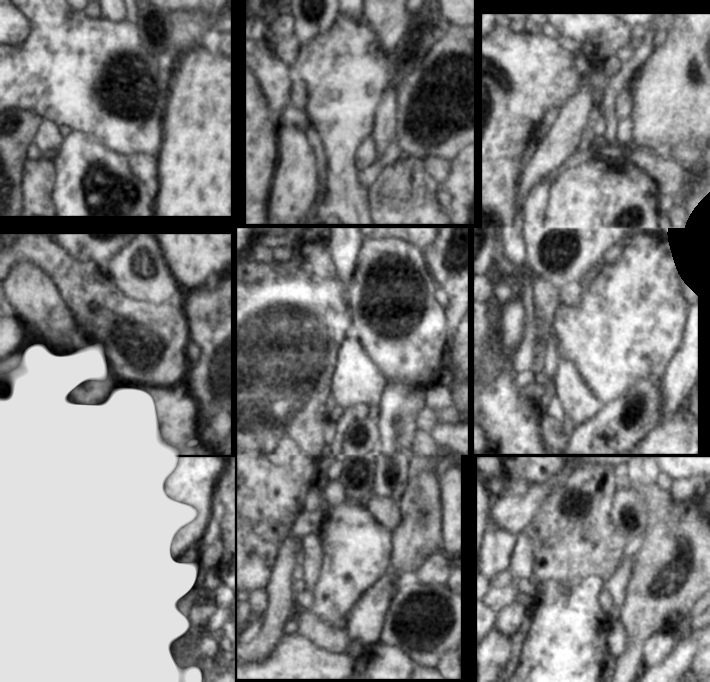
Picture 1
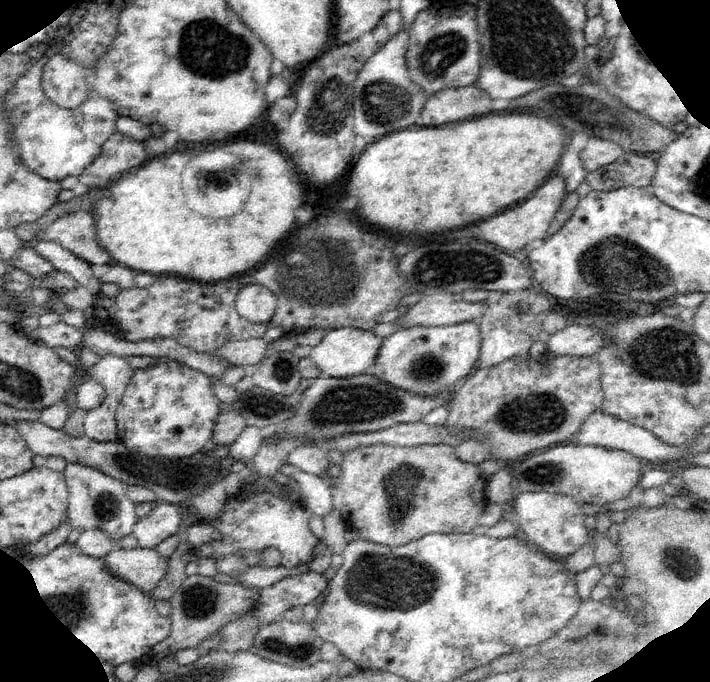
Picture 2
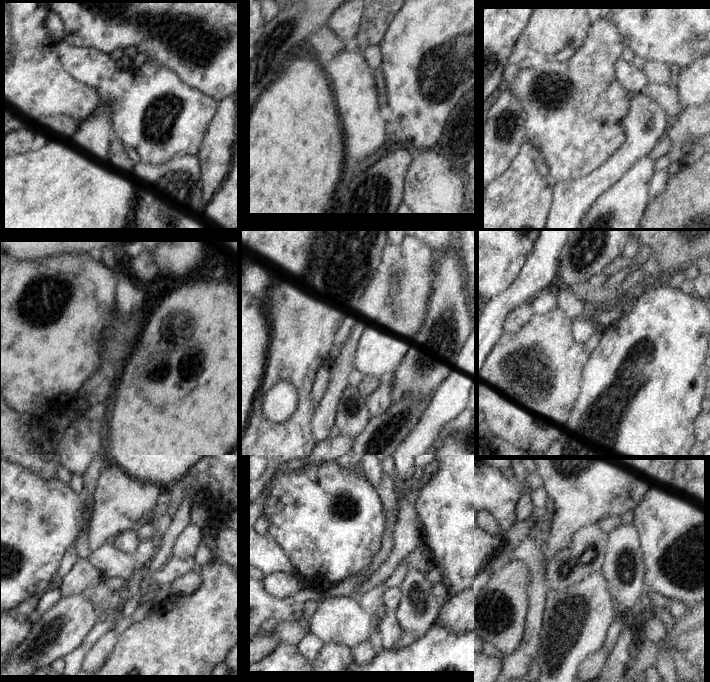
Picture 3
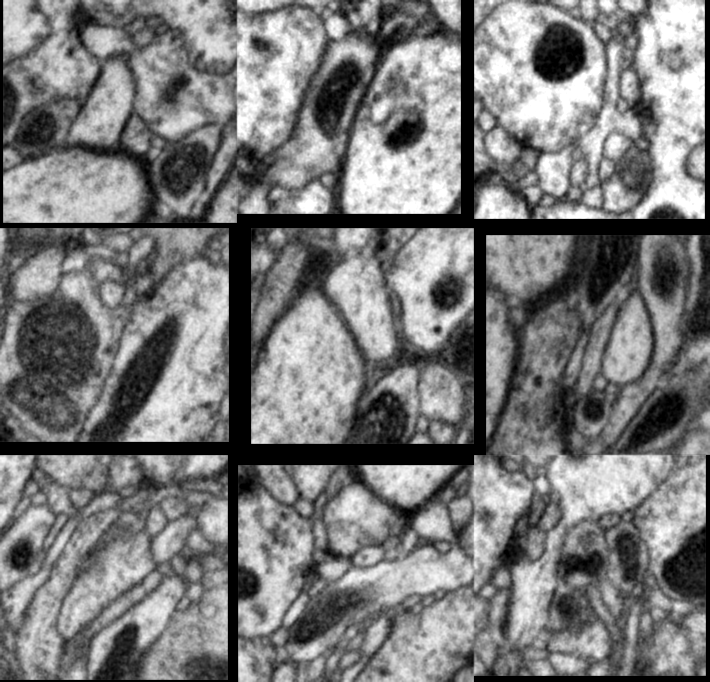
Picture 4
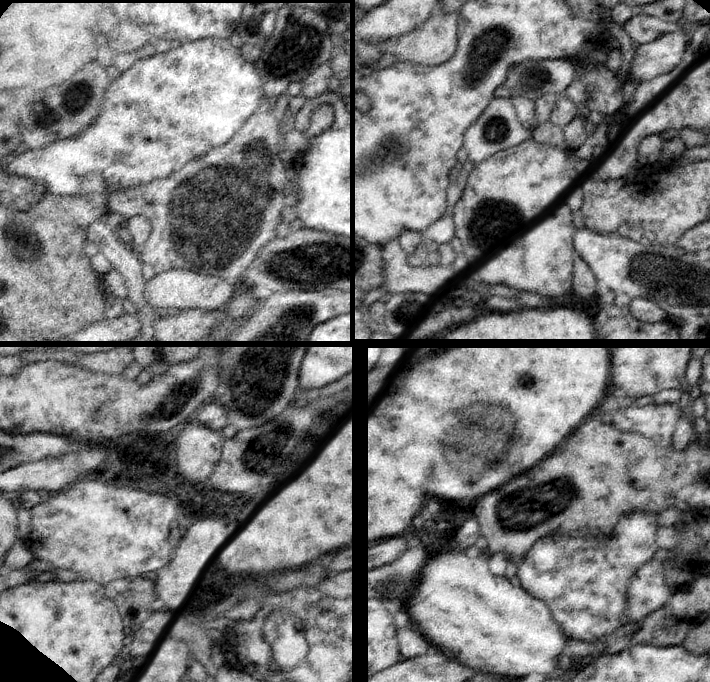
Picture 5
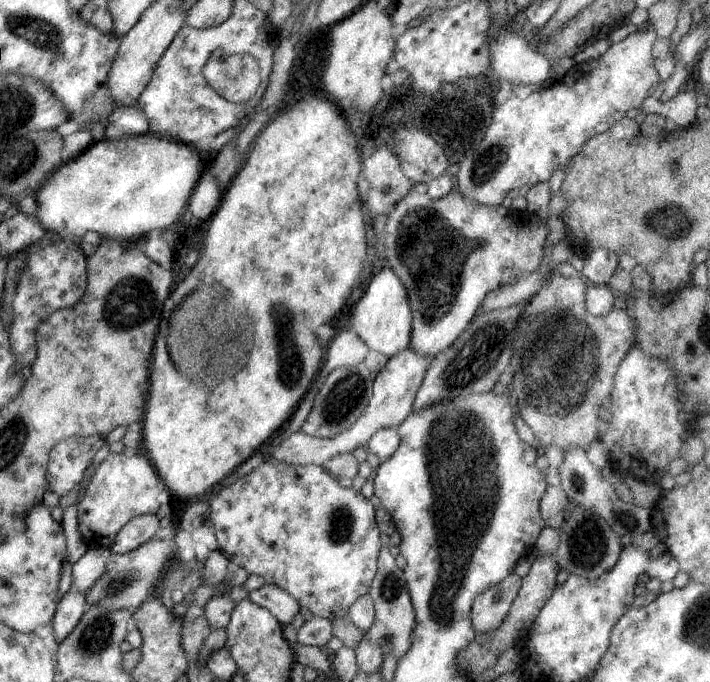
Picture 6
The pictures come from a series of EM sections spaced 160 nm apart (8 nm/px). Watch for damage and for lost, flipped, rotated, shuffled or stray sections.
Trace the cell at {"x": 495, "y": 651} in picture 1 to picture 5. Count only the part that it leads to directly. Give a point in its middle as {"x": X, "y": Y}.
{"x": 433, "y": 42}

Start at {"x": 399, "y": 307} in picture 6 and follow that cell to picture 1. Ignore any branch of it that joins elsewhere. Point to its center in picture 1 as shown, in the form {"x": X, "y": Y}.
{"x": 356, "y": 380}

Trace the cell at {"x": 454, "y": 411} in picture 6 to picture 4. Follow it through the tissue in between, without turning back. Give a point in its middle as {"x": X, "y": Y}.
{"x": 693, "y": 50}

